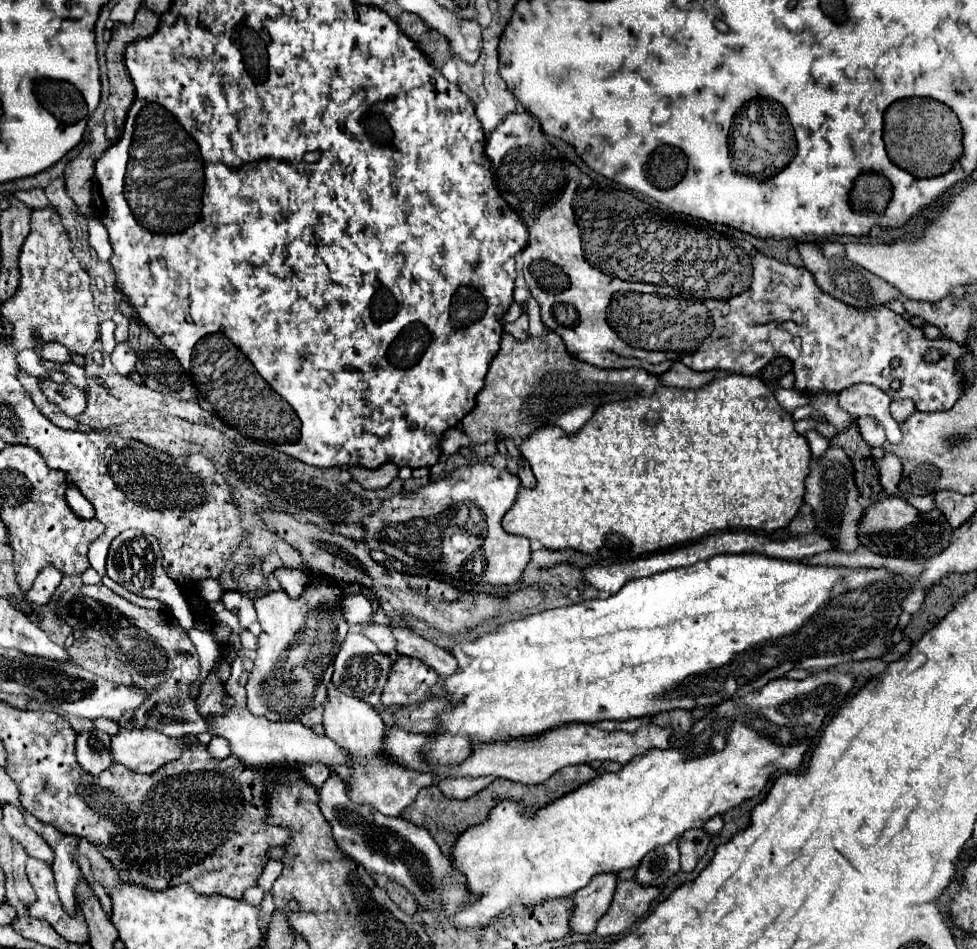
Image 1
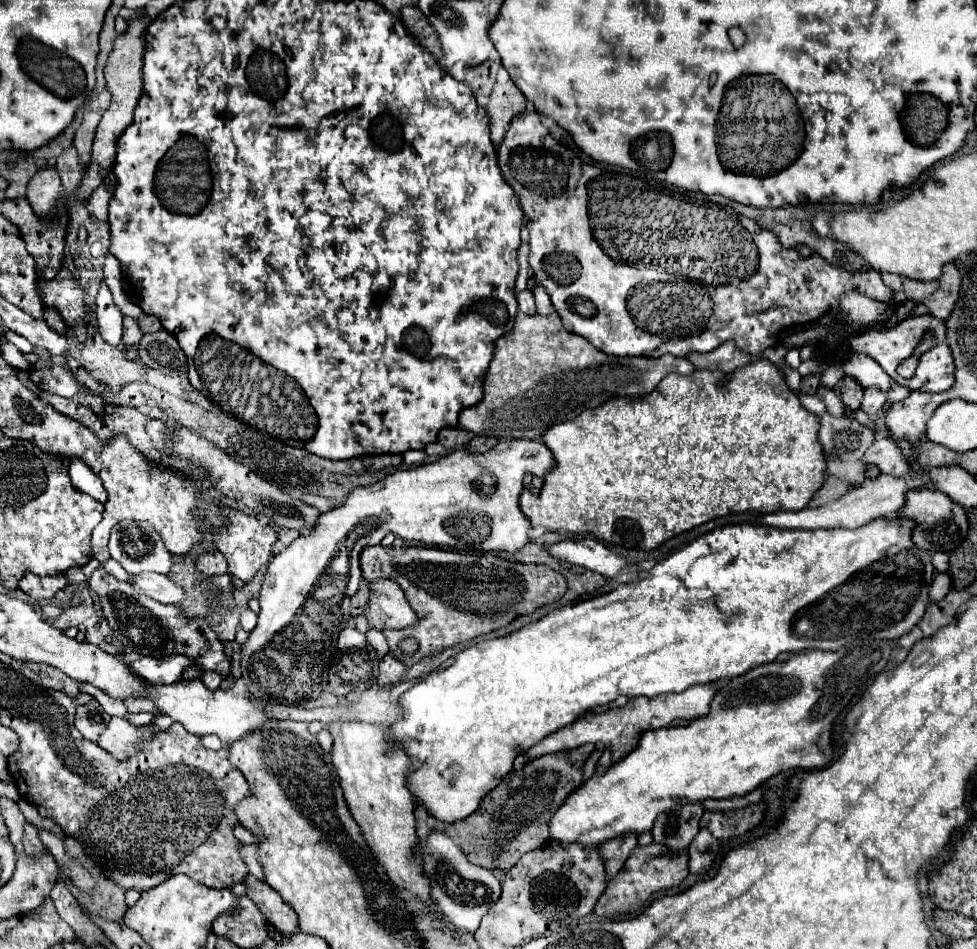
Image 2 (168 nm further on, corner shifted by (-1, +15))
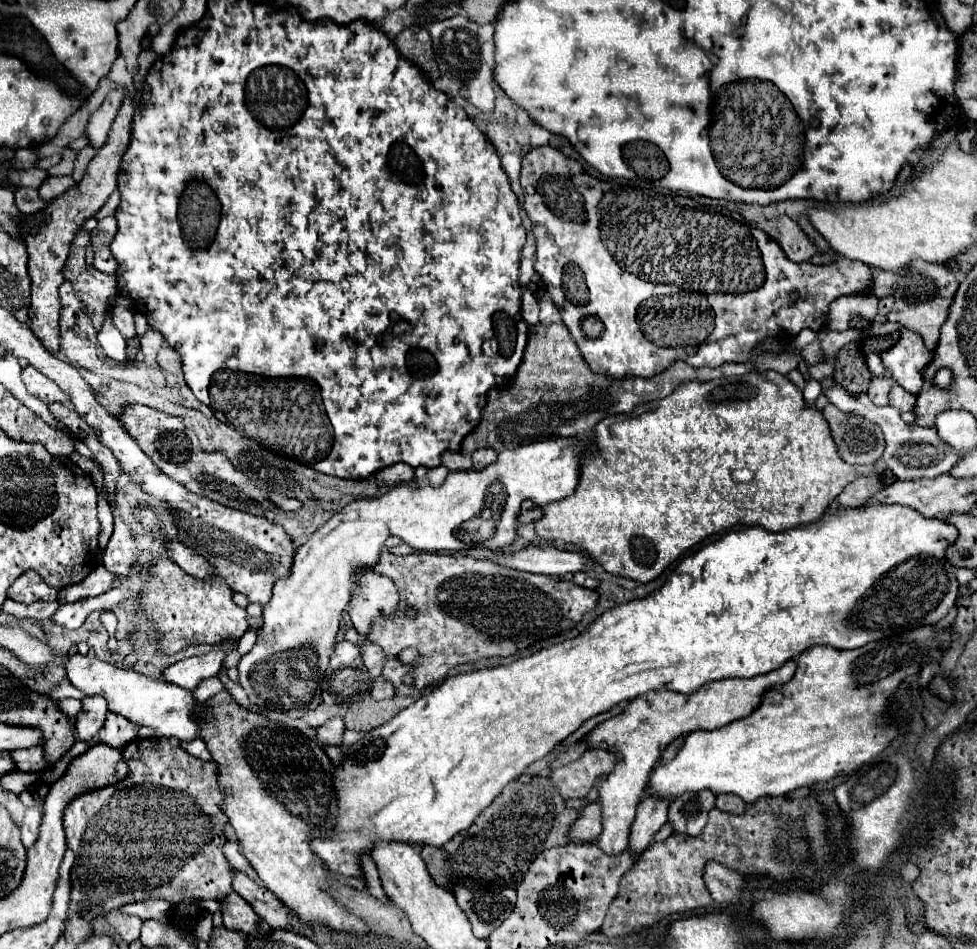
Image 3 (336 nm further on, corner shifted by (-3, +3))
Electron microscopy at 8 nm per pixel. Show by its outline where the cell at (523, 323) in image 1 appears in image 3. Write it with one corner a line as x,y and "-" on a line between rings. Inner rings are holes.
528,289
522,293
522,317
530,325
538,323
538,301
536,301
536,297

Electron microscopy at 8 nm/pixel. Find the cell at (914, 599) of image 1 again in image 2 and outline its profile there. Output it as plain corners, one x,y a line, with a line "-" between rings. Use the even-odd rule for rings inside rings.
936,573
934,579
932,579
932,585
930,585
930,597
940,601
946,593
950,591
950,577
946,573

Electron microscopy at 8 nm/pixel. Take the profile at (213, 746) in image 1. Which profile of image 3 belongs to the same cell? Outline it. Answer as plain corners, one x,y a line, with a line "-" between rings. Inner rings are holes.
194,739
194,741
182,741
182,749
186,751
186,753
190,753
190,755
194,755
194,757
200,757
200,759
204,759
204,761
210,761
212,759
212,755
210,755
210,751
206,749
206,743
202,741
202,739

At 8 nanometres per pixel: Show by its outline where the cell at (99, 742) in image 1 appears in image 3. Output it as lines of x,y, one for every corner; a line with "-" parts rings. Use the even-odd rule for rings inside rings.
84,697
82,699
82,711
76,715
76,739
80,741
92,741
92,737
102,729
106,719
108,707
104,697

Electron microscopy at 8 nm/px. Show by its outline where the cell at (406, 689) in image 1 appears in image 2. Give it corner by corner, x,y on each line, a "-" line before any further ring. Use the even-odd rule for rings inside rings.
388,653
388,655
382,657
382,669
380,669
380,675
378,675
378,683
380,685
400,683
402,677
404,677
404,671
406,671
406,663
398,661
398,657

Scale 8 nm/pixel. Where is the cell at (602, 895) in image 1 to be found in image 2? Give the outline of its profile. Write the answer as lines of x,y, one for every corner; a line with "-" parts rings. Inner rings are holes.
618,837
614,841
608,841
608,845
602,845
602,849
598,849
604,861
604,871
608,881
618,875
618,871
622,869
624,861
628,859
634,847
636,847
636,837

